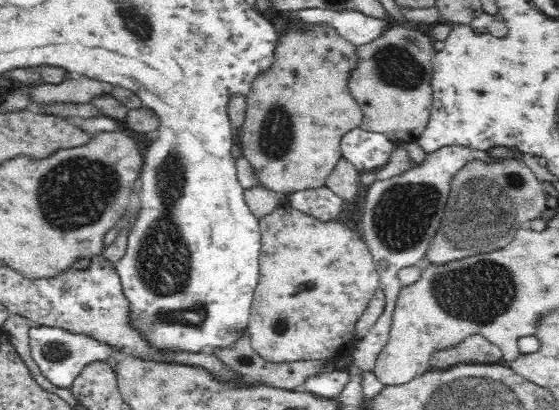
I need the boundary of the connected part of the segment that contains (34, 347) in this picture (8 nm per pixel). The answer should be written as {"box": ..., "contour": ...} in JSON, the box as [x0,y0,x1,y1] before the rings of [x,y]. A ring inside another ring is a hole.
{"box":[28,325,115,392],"contour":[[[32,325],[29,330],[28,357],[34,361],[41,378],[53,387],[49,389],[53,392],[55,390],[71,391],[75,379],[87,362],[94,359],[107,360],[113,352],[115,351],[112,351],[110,347],[101,346],[81,336],[65,334],[61,329]]]}

